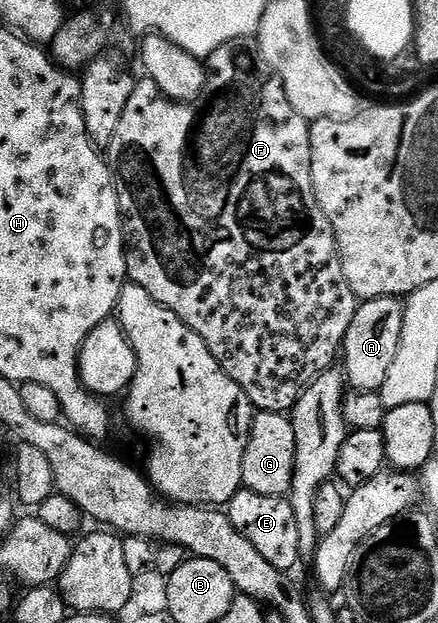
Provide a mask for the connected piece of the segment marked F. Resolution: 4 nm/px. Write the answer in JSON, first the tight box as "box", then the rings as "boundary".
{"box":[106,39,358,413],"boundary":[[[248,39],[231,41],[222,47],[218,47],[207,57],[206,68],[208,78],[202,87],[198,103],[196,101],[172,101],[160,90],[158,83],[147,79],[137,80],[134,91],[126,103],[126,111],[122,111],[122,120],[118,122],[118,131],[114,131],[114,139],[106,146],[106,160],[108,166],[112,168],[112,178],[118,191],[120,214],[124,216],[124,240],[128,254],[128,281],[142,287],[142,291],[146,291],[146,295],[150,295],[150,299],[154,299],[162,307],[174,311],[174,315],[178,315],[178,319],[182,319],[182,323],[186,323],[186,327],[190,327],[190,331],[194,331],[207,343],[208,350],[212,352],[214,359],[220,362],[222,371],[226,371],[226,375],[230,379],[234,379],[234,383],[238,383],[238,387],[242,387],[242,391],[248,397],[248,402],[252,404],[253,410],[262,413],[288,413],[296,406],[296,400],[303,393],[306,382],[314,380],[315,377],[320,376],[322,373],[329,372],[335,366],[332,365],[335,361],[337,364],[338,354],[344,348],[346,331],[350,331],[350,323],[354,320],[356,314],[358,299],[354,295],[354,291],[350,291],[350,283],[346,283],[346,275],[342,275],[340,252],[336,246],[336,232],[330,227],[330,219],[326,219],[322,207],[318,207],[318,199],[314,195],[314,183],[310,175],[310,122],[302,115],[298,115],[298,111],[294,111],[294,107],[290,107],[290,99],[286,99],[286,91],[282,87],[280,76],[260,56],[259,48]]]}

